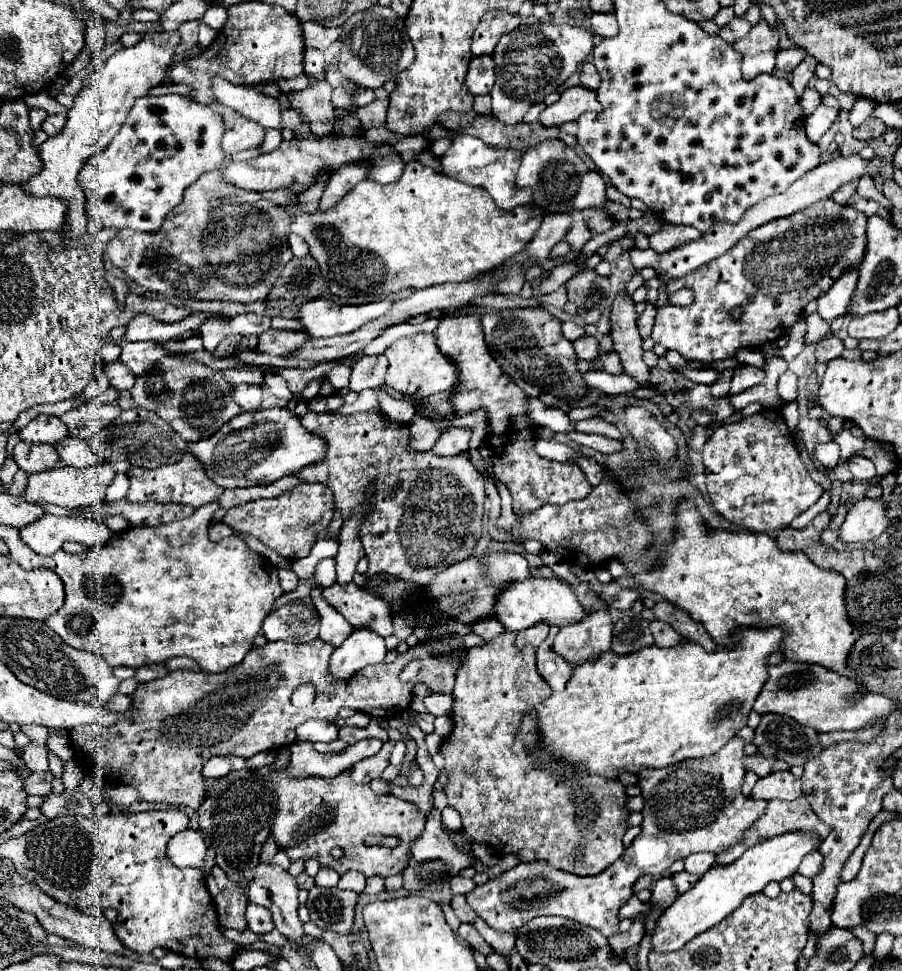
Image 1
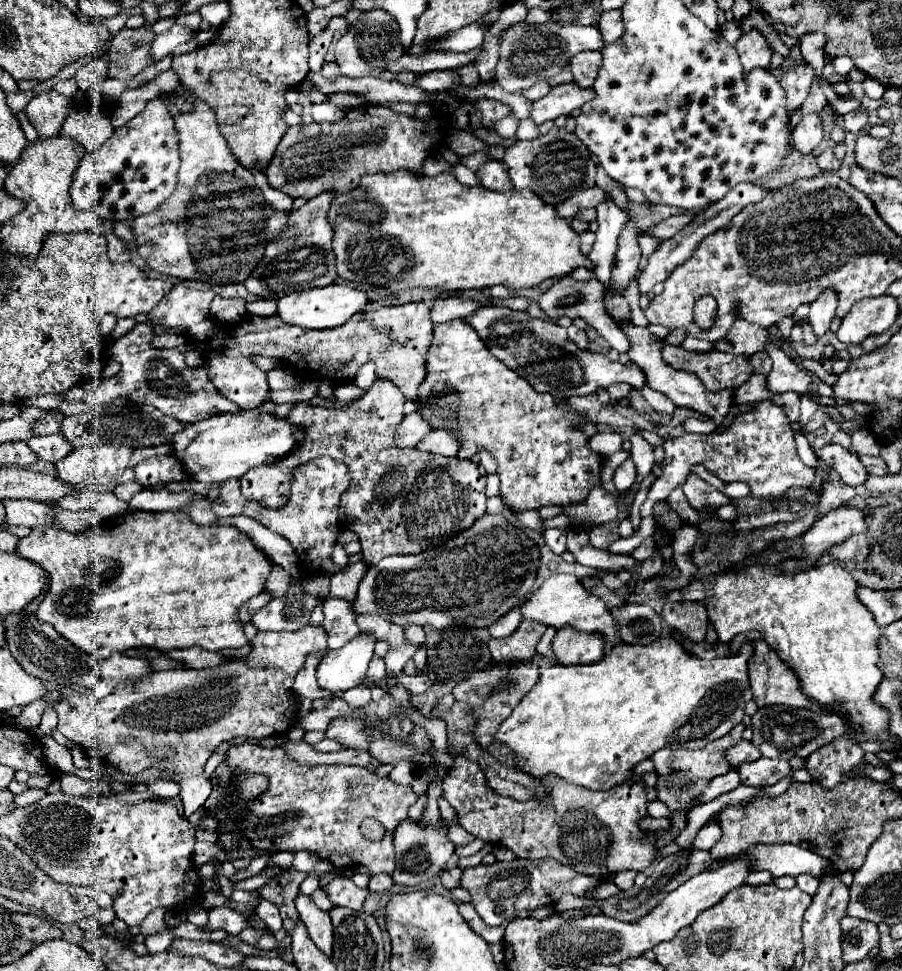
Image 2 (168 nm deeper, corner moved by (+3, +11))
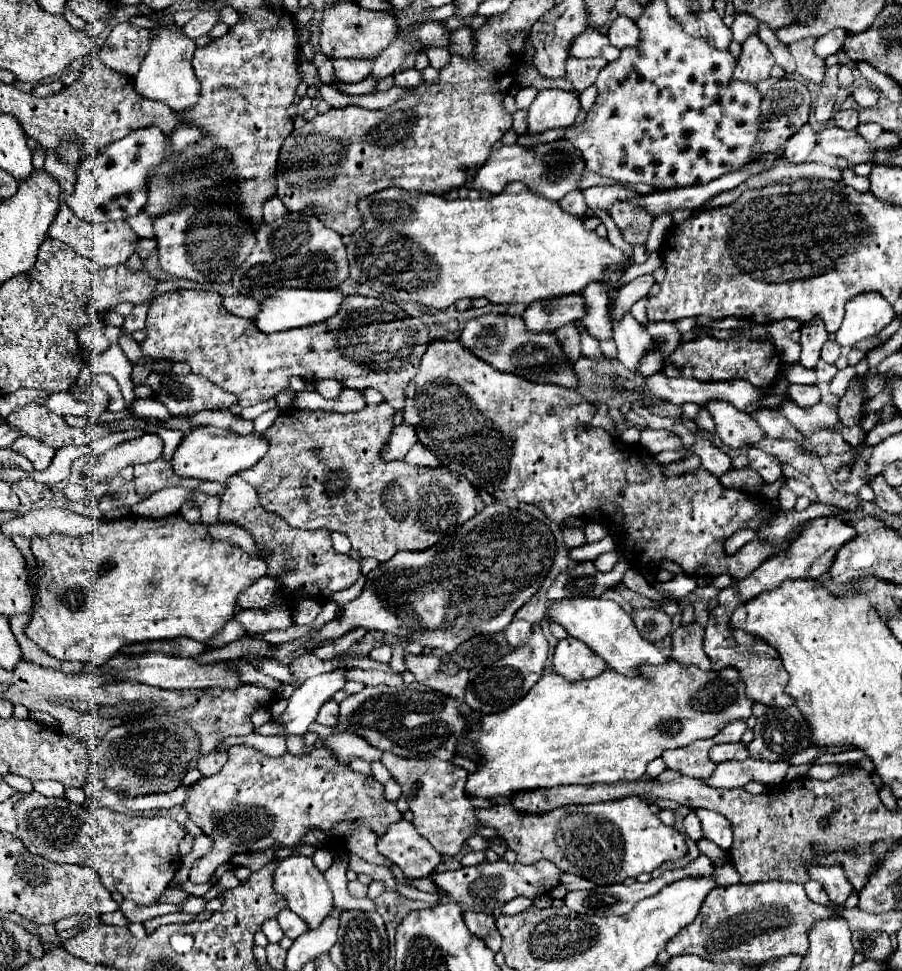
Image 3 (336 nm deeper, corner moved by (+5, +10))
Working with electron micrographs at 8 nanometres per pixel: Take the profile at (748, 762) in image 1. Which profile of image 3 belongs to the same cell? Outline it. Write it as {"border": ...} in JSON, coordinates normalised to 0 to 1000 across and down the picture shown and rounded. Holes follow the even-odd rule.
{"border":[[[817,764],[817,766],[795,766],[786,772],[786,781],[797,787],[797,785],[804,785],[804,783],[826,783],[830,781],[828,779],[828,772],[826,772],[826,766]]]}

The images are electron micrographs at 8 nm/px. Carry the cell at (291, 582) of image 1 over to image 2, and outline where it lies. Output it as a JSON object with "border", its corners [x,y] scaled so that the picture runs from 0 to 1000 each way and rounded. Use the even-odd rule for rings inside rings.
{"border":[[[303,582],[300,592],[294,600],[294,607],[298,607],[303,611],[303,615],[312,615],[320,605],[320,592],[312,582]]]}

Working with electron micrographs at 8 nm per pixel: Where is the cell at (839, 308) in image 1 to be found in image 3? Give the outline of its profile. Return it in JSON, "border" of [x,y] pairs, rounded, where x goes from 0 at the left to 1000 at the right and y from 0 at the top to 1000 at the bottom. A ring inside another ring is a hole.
{"border":[[[904,330],[904,332],[895,332],[888,336],[888,371],[886,375],[890,379],[897,379],[901,381],[910,369],[910,358],[912,354],[917,352],[919,344],[915,340],[915,334],[910,330]]]}

